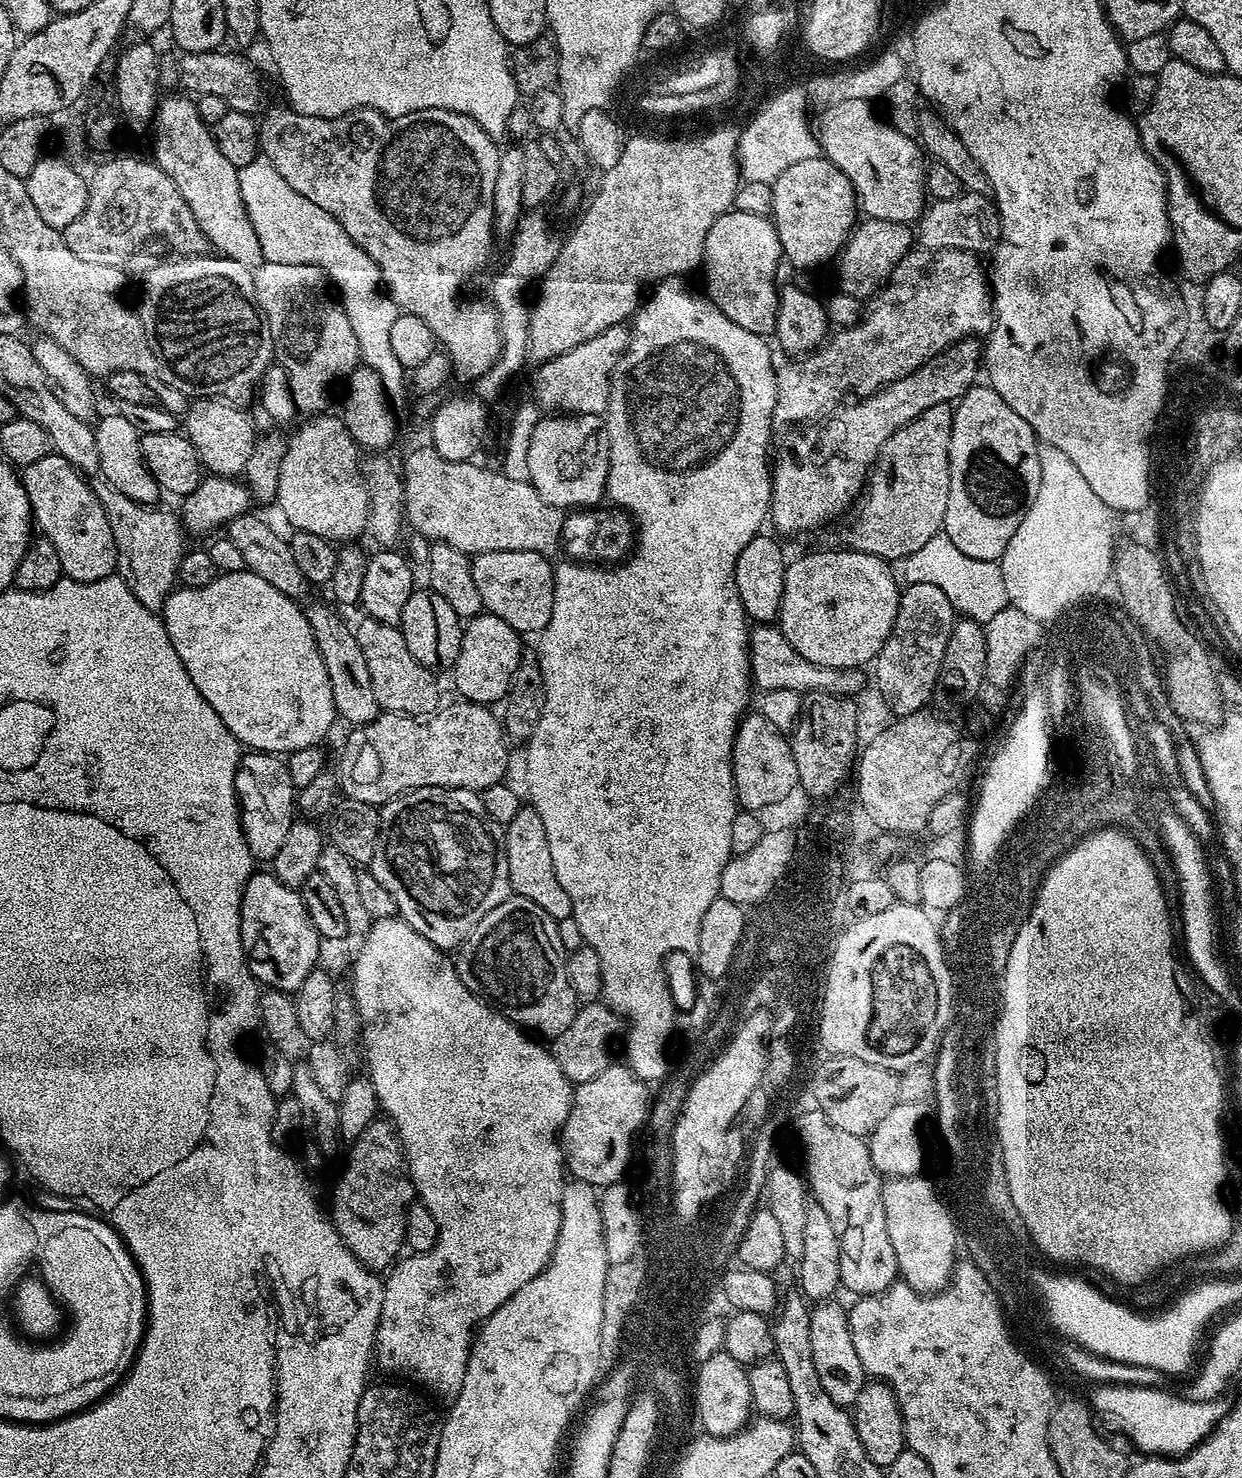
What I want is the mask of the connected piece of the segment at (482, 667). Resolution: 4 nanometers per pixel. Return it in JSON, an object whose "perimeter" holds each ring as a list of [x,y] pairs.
{"perimeter":[[[481,612],[479,616],[471,617],[463,625],[462,646],[458,650],[456,665],[450,669],[450,676],[456,679],[456,688],[461,692],[463,699],[469,704],[482,704],[485,706],[495,705],[495,700],[503,701],[508,695],[508,690],[518,670],[522,657],[520,650],[521,633],[516,632],[506,621],[498,618],[492,612]]]}

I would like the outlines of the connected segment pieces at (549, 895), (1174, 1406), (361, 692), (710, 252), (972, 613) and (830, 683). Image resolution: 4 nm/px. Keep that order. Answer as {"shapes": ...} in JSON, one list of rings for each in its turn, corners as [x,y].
{"shapes":[[[[521,806],[518,814],[510,818],[504,828],[504,845],[506,846],[506,870],[510,870],[510,886],[512,892],[522,898],[530,898],[534,906],[542,906],[550,918],[561,920],[572,916],[570,897],[562,890],[562,882],[558,882],[558,874],[554,874],[554,862],[550,859],[550,845],[546,838],[546,830],[542,826],[542,818],[538,818],[538,810],[530,806]]],[[[1103,1383],[1088,1397],[1089,1407],[1102,1414],[1107,1424],[1131,1438],[1133,1444],[1148,1456],[1176,1458],[1187,1455],[1212,1434],[1215,1424],[1223,1416],[1223,1407],[1213,1402],[1198,1402],[1170,1394],[1168,1390]]],[[[312,604],[305,607],[305,612],[311,633],[314,634],[315,645],[322,654],[323,665],[326,666],[327,676],[330,678],[330,694],[334,698],[336,714],[341,721],[345,720],[348,726],[368,724],[380,715],[382,709],[374,698],[374,686],[370,682],[370,672],[356,633],[336,612],[338,610],[332,608],[324,604]]],[[[726,211],[714,226],[710,226],[710,234],[706,234],[702,265],[704,280],[708,283],[706,295],[722,314],[726,314],[726,318],[730,318],[730,322],[738,322],[742,330],[771,337],[776,331],[776,267],[779,264],[782,264],[780,236],[771,219],[758,214]]],[[[943,534],[930,538],[926,546],[914,550],[914,554],[905,556],[902,561],[905,581],[912,583],[929,583],[938,586],[953,604],[961,617],[969,620],[987,622],[998,613],[997,608],[1004,602],[1006,582],[1002,582],[1002,570],[995,560],[970,558],[950,542]]],[[[771,623],[756,624],[751,629],[748,638],[748,657],[752,667],[753,685],[761,693],[770,690],[794,690],[801,694],[810,692],[828,692],[831,696],[855,697],[856,691],[863,686],[864,680],[861,673],[854,668],[831,668],[818,666],[810,662],[810,658],[802,658],[790,642],[780,633],[779,627]]]]}

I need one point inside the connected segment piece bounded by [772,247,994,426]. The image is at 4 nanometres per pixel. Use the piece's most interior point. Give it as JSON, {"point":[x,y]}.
{"point":[934,298]}

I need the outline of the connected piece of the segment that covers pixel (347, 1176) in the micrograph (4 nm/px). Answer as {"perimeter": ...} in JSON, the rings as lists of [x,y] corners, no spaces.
{"perimeter":[[[377,1118],[351,1141],[349,1148],[352,1149],[348,1152],[348,1165],[332,1188],[330,1224],[341,1242],[351,1250],[357,1265],[388,1270],[401,1255],[400,1248],[405,1247],[406,1210],[414,1200],[400,1137],[387,1119]]]}

